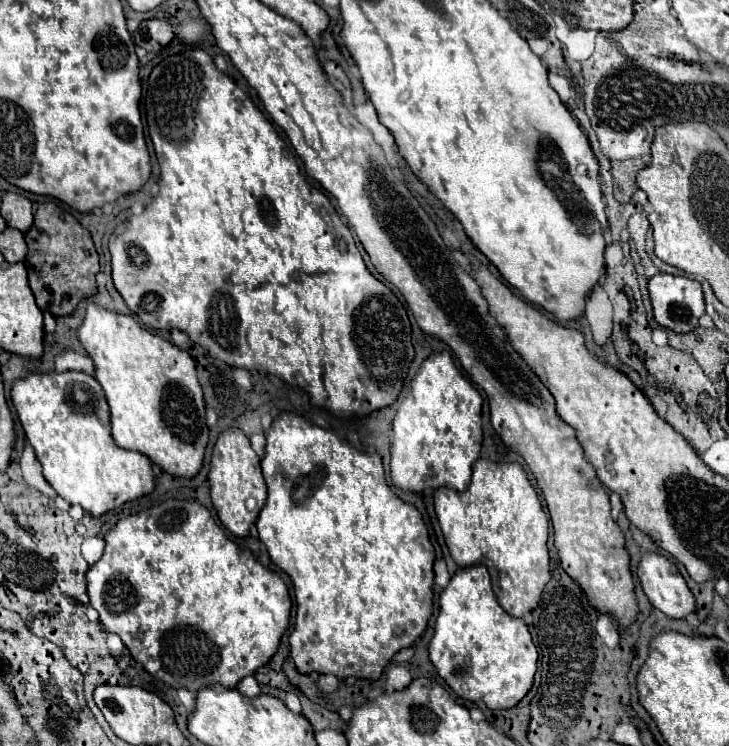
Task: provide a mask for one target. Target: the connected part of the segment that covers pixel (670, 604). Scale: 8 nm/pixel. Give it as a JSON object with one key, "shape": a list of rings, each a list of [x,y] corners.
{"shape":[[[646,554],[638,566],[644,594],[668,618],[686,618],[696,612],[696,598],[678,568],[660,554]]]}

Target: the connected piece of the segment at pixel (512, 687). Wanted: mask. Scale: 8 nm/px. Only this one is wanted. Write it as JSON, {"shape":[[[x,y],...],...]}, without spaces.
{"shape":[[[486,566],[460,568],[440,594],[440,614],[430,642],[430,660],[464,700],[482,700],[490,710],[514,708],[534,684],[538,652],[526,624],[510,618],[496,600]]]}

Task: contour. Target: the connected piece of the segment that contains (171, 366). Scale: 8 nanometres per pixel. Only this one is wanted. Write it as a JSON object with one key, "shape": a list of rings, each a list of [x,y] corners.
{"shape":[[[90,304],[82,326],[78,328],[80,342],[94,360],[94,378],[102,384],[106,400],[112,414],[112,436],[118,446],[134,452],[142,452],[164,472],[182,478],[194,478],[204,462],[204,452],[208,446],[208,426],[206,426],[206,406],[202,396],[202,386],[196,376],[196,364],[186,350],[178,350],[168,340],[148,332],[134,318],[104,310]]]}

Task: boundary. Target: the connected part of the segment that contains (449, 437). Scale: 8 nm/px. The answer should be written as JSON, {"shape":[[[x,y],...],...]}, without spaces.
{"shape":[[[440,352],[426,358],[392,422],[392,484],[416,494],[442,486],[464,492],[470,484],[472,464],[478,460],[482,448],[480,410],[482,396],[456,368],[450,354]]]}

